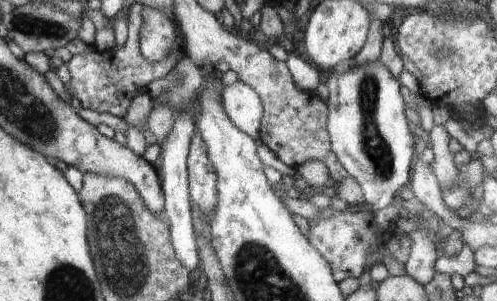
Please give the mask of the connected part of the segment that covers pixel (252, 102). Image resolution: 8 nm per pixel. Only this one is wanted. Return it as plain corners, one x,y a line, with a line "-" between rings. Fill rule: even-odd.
238,79
232,84
224,84
220,100
230,122
251,139
258,140
263,104
254,88

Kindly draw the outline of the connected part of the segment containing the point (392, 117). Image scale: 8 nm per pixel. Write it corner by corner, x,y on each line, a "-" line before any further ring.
370,62
350,72
334,72
326,80
327,123
332,150
348,174
360,184
365,203
373,211
391,204
411,180
416,135
404,115
403,87
381,62

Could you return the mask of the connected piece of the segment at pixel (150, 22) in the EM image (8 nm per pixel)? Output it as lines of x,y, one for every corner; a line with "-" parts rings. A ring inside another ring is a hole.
153,8
142,10
144,24
139,36
140,52
148,62
160,62
178,49
176,38
182,38
177,24

